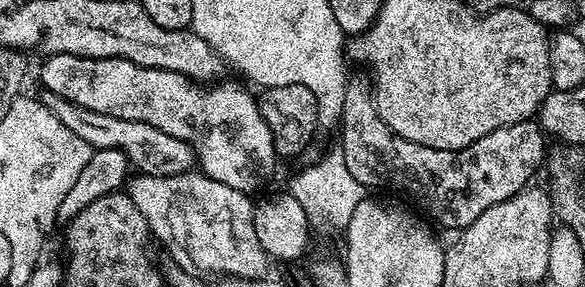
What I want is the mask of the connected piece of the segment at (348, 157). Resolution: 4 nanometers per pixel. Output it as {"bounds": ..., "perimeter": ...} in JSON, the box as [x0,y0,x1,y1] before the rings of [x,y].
{"bounds":[338,75,549,230],"perimeter":[[[367,75],[348,80],[338,124],[343,129],[341,154],[349,174],[368,190],[391,188],[395,193],[404,193],[442,228],[464,230],[481,211],[489,211],[489,207],[528,188],[531,176],[544,168],[549,152],[548,138],[535,119],[489,131],[489,135],[464,149],[441,151],[409,143],[409,139],[401,139],[381,119],[375,106],[373,81]]]}

